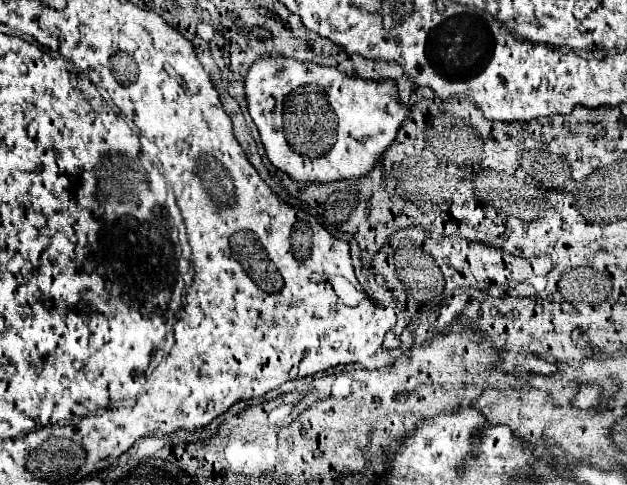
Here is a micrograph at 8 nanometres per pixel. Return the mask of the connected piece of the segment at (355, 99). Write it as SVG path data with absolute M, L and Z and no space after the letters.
M259 58L247 74L245 94L267 158L297 182L325 184L367 176L407 118L393 82L347 78L337 68L323 66L309 72L309 64L289 58Z

